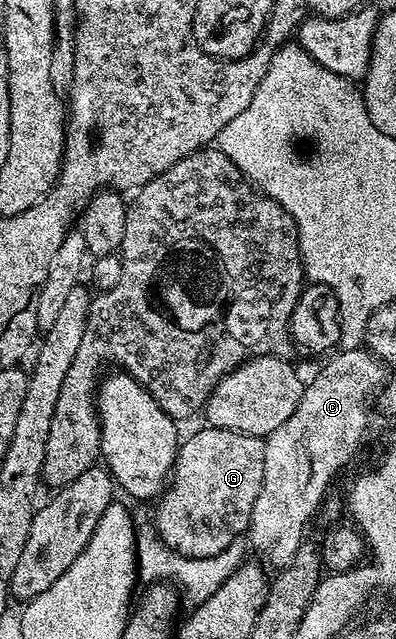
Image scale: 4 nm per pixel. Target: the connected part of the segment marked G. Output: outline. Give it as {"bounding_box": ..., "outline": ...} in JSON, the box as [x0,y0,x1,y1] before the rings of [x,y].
{"bounding_box":[154,425,265,558],"outline":[[[208,425],[192,438],[184,437],[175,457],[169,485],[157,499],[154,529],[168,549],[183,558],[217,556],[233,544],[233,540],[244,537],[251,524],[253,504],[257,504],[257,492],[261,492],[261,480],[265,476],[265,444],[257,436],[249,436],[232,430],[222,430]]]}

